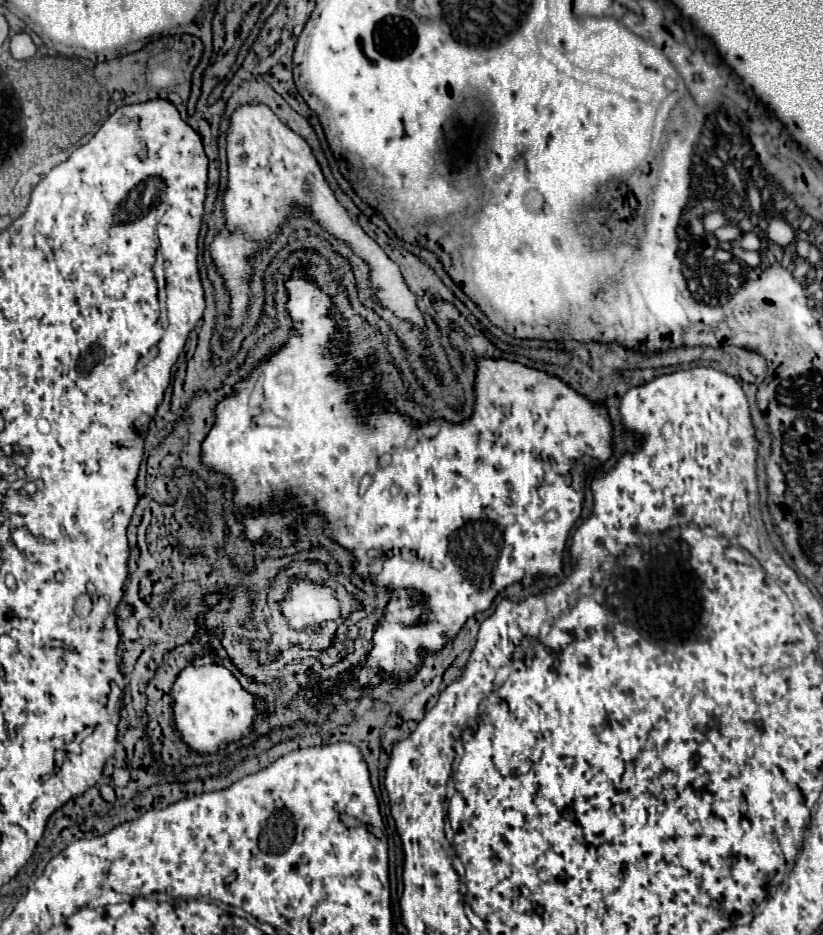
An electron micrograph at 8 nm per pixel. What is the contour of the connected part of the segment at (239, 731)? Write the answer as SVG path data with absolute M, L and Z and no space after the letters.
M200 658L188 668L184 668L172 686L172 696L174 696L176 728L180 730L182 740L198 752L216 752L218 748L224 748L226 742L240 740L252 732L252 722L256 716L254 698L240 686L240 682L224 666L216 664L216 658Z

